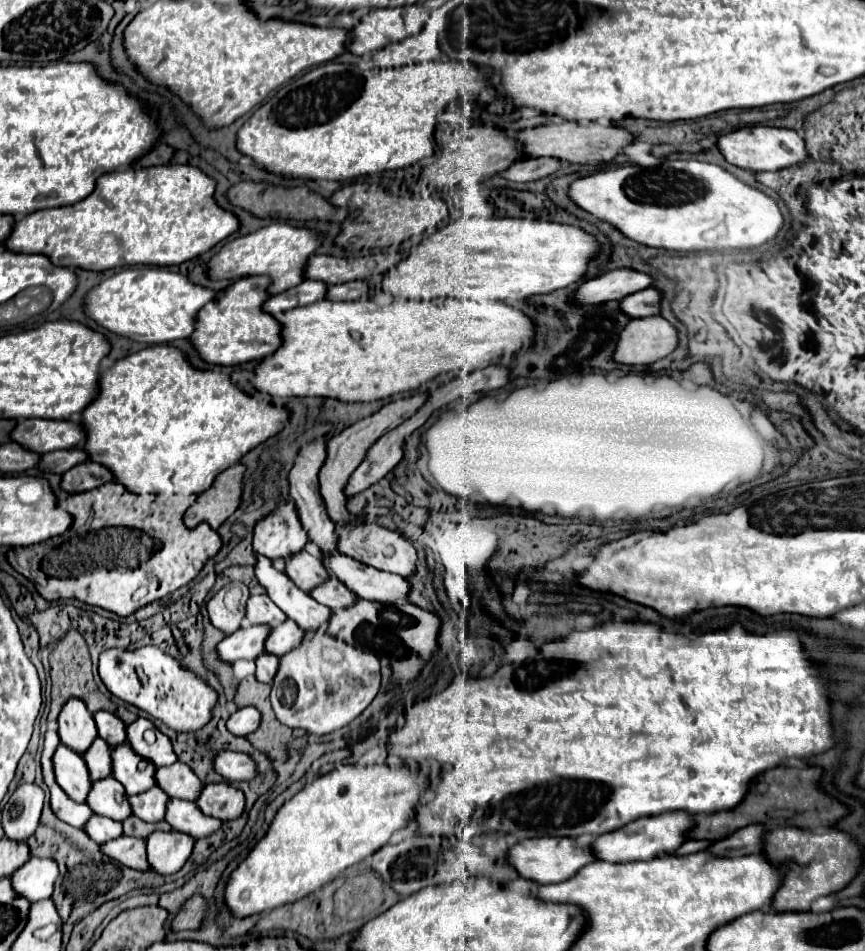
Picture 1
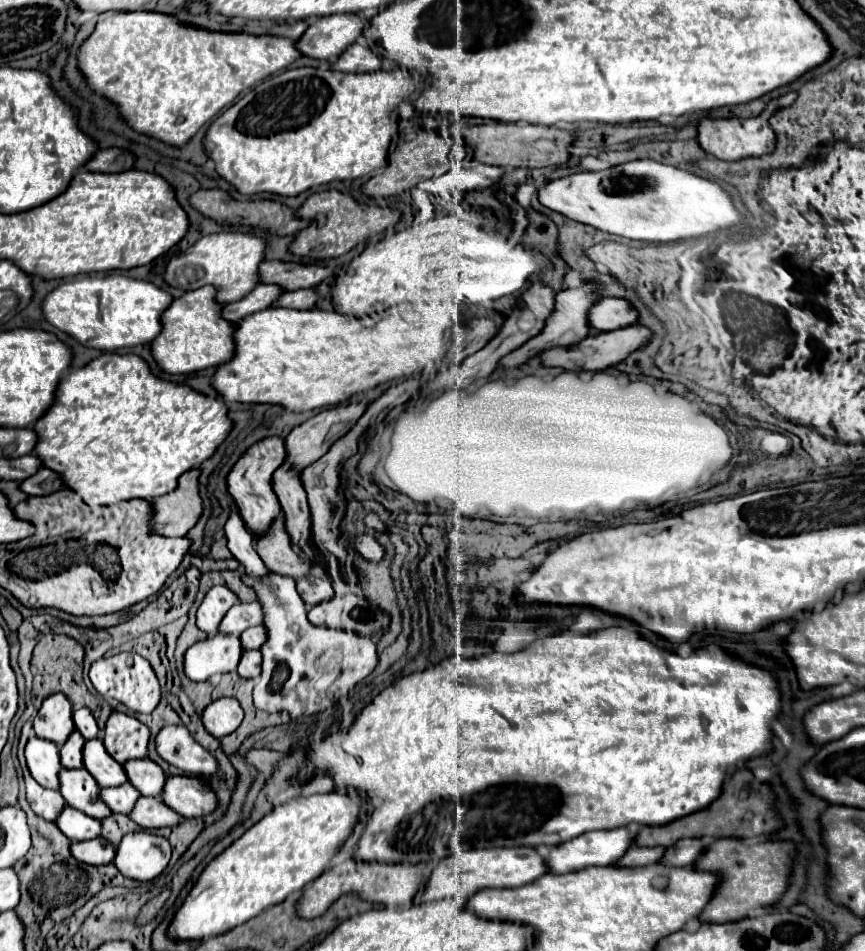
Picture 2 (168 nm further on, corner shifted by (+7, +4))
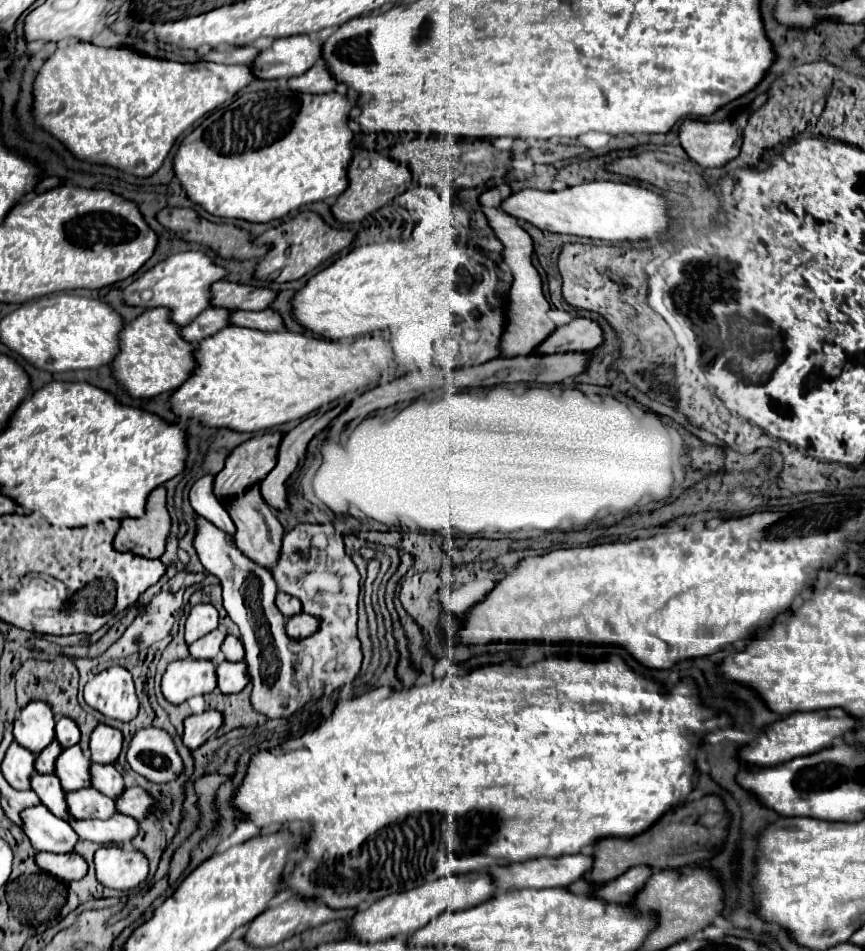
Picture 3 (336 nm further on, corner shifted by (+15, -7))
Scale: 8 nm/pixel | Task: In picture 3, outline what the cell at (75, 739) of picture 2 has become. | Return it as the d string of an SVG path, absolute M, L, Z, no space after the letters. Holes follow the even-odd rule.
M54 740L50 746L46 746L46 750L42 750L36 756L36 770L38 774L54 774L56 770L56 760L62 754L62 746Z

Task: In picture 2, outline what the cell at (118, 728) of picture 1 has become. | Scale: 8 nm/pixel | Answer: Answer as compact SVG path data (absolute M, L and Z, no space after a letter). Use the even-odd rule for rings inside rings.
M86 707L76 709L72 713L72 721L74 721L74 727L84 735L84 739L94 739L98 735L96 719L94 719L94 715Z

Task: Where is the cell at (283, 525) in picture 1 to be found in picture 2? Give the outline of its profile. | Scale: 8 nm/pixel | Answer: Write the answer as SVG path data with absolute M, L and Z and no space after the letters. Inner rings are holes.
M266 437L258 443L254 443L250 449L246 449L246 453L236 461L236 465L230 469L230 473L226 477L228 493L236 501L240 515L252 533L264 533L268 529L268 523L272 523L276 517L282 515L280 503L276 501L276 495L272 491L272 473L284 463L284 459L286 459L284 439Z

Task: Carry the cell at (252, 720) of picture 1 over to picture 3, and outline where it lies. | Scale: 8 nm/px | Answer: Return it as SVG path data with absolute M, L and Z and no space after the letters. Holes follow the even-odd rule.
M208 710L202 714L188 716L184 720L184 744L190 750L200 748L210 736L214 736L224 724L224 716L218 710Z

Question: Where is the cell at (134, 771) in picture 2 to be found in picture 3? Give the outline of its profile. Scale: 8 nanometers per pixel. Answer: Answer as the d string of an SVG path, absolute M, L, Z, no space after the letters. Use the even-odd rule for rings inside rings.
M92 764L90 774L92 774L92 786L96 790L100 790L102 794L110 796L112 800L118 800L122 796L122 792L126 790L124 776L114 766L96 766L96 764Z

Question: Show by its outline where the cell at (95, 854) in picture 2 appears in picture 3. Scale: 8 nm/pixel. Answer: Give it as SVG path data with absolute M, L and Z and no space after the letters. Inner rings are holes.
M38 852L36 862L40 868L48 870L50 874L56 874L62 880L80 880L88 872L86 860L76 852L66 852L66 854Z

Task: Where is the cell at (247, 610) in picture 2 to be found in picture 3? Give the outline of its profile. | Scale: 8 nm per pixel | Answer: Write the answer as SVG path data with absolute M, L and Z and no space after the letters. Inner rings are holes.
M212 630L204 638L190 644L190 656L200 658L200 660L216 660L220 654L220 644L224 642L226 636L228 634L222 630Z

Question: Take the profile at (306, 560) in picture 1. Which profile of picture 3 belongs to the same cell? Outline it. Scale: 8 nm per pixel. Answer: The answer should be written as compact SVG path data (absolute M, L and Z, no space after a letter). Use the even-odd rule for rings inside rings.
M258 484L252 486L250 490L246 490L242 496L230 500L224 504L226 510L230 512L234 524L236 524L236 536L234 536L234 542L238 546L238 550L250 558L252 562L264 566L266 570L272 572L272 568L276 566L278 562L278 556L280 556L280 548L282 548L282 538L284 538L284 528L282 524L278 522L276 518L276 512L264 502L264 498L260 496L260 490L258 490Z

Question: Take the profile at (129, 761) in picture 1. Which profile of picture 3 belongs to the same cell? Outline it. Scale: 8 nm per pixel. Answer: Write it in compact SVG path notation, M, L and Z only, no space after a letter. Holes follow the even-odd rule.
M78 744L66 748L64 754L60 754L60 758L56 762L56 776L60 778L64 790L68 790L68 792L76 792L76 790L92 786L90 758L84 756L84 752Z

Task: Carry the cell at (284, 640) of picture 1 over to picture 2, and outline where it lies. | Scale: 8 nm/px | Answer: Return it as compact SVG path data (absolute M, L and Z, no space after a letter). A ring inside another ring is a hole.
M262 625L248 627L248 631L240 635L240 643L244 643L244 649L260 649L264 641L266 641L266 629Z

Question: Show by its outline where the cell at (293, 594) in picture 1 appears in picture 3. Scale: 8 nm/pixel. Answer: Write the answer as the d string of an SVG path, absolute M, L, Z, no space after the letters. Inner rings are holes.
M214 476L200 478L190 490L190 504L202 518L212 522L220 530L224 530L228 536L234 536L236 526L234 526L228 510L224 506L220 506L220 500L214 496L212 484L214 484Z

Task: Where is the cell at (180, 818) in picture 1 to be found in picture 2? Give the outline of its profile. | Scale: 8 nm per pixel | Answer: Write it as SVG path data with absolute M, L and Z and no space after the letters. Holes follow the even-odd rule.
M142 797L136 801L136 807L128 815L142 829L158 829L158 827L174 827L180 821L170 807L160 803L158 797Z

